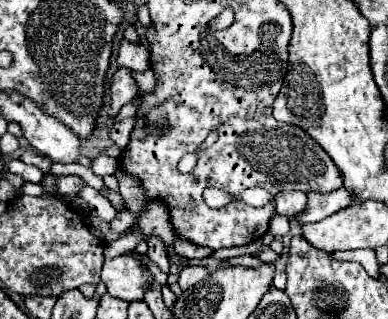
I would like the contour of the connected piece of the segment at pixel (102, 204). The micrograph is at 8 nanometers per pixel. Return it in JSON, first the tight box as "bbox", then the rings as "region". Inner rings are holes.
{"bbox":[79,184,115,222],"region":[[[85,184],[85,186],[79,190],[79,196],[89,204],[91,214],[95,214],[95,216],[99,216],[99,218],[103,218],[103,220],[107,220],[107,222],[115,216],[115,208],[111,206],[111,202],[109,202],[105,196],[101,196],[99,192],[95,192],[95,188],[91,188],[91,186]]]}

